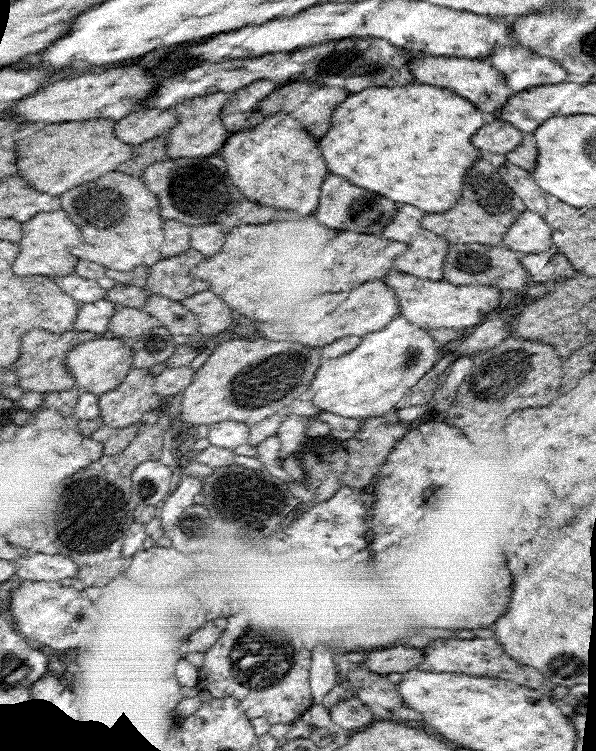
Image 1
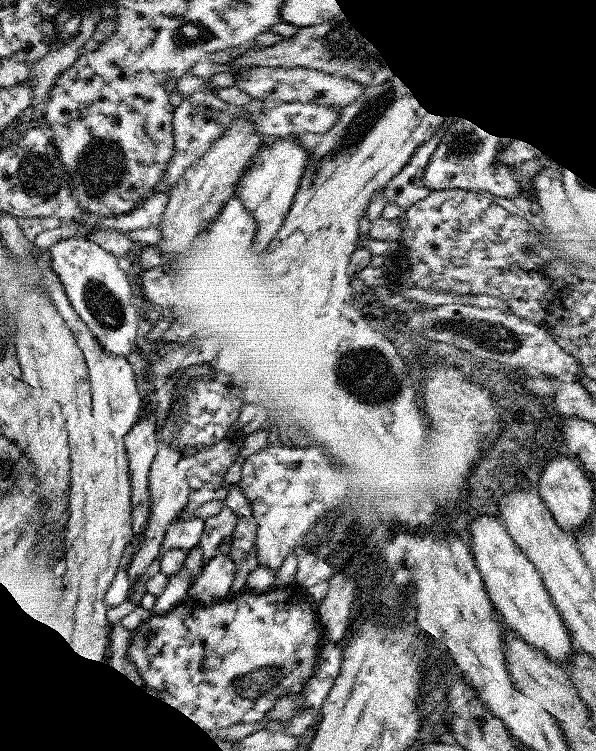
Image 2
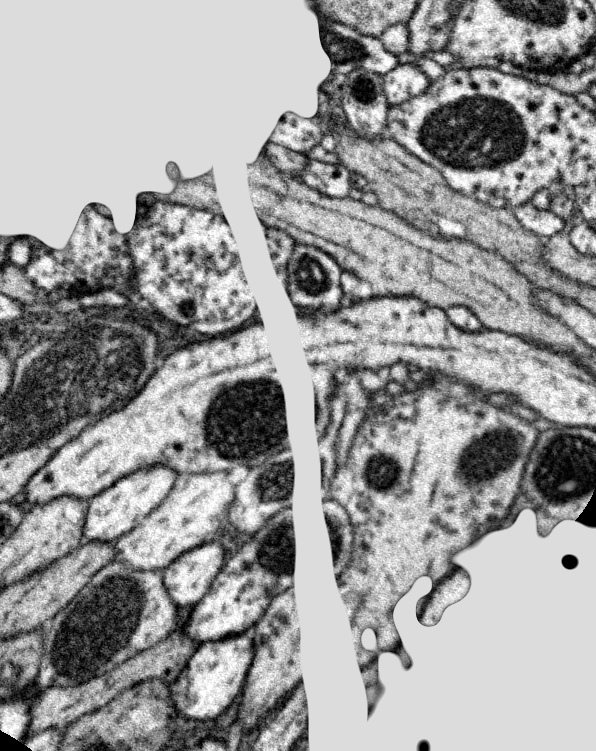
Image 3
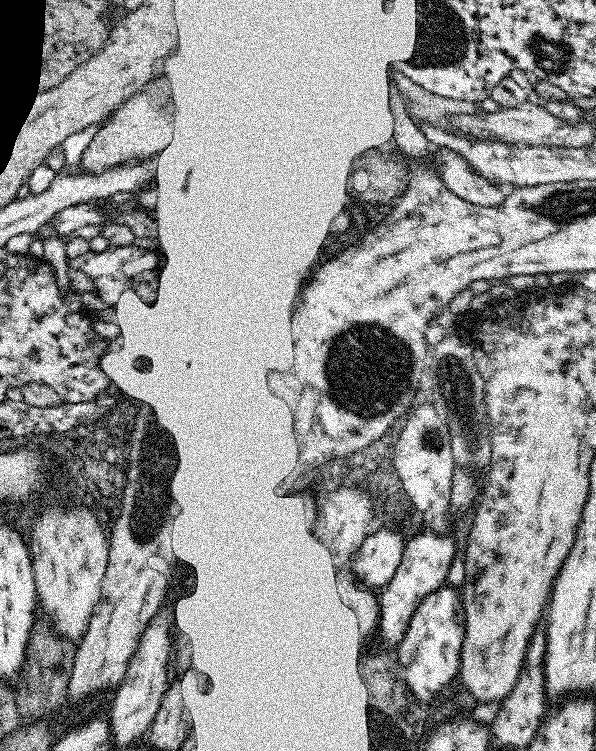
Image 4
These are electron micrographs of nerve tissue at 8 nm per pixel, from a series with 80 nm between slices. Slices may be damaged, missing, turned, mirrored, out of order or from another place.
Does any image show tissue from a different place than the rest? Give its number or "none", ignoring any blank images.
1

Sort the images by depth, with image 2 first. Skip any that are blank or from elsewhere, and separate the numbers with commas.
2, 4, 3

